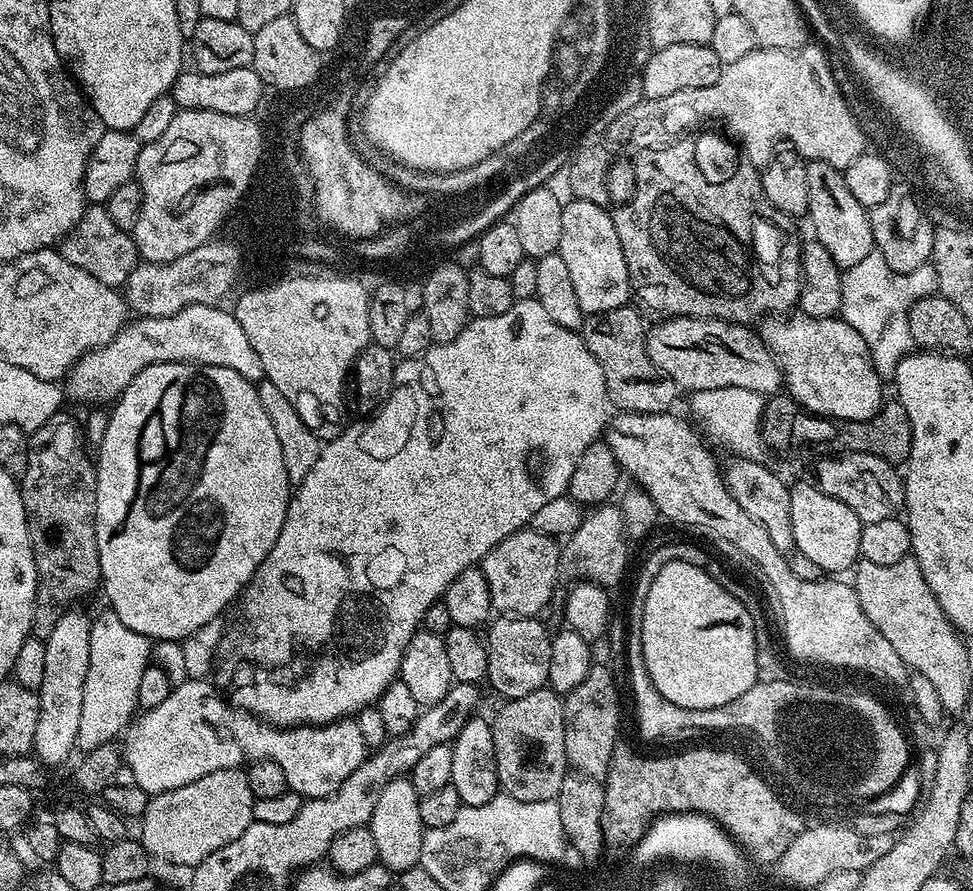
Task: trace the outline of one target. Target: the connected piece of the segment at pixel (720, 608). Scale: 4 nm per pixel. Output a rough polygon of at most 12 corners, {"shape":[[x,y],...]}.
{"shape":[[666,562],[643,600],[662,698],[709,710],[757,682],[741,597]]}

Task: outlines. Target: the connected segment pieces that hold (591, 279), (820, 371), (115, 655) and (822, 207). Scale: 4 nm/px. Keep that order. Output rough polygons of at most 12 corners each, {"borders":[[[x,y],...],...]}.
{"borders":[[[569,199],[558,253],[584,314],[634,289],[603,203]],[[836,316],[761,319],[805,413],[866,422],[886,403],[873,349]],[[94,616],[76,748],[113,743],[138,712],[148,637]],[[809,160],[807,223],[842,270],[875,249],[843,171]]]}

